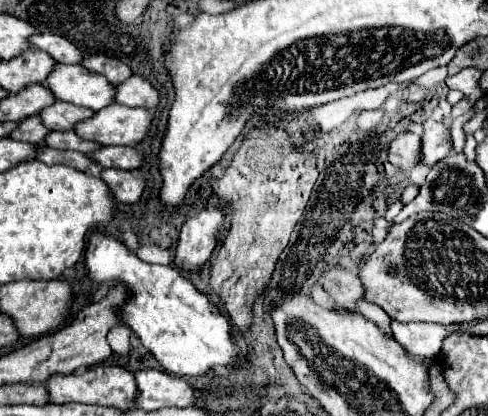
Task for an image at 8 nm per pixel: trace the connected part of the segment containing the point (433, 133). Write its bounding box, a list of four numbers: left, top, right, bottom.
[423,121,451,165]

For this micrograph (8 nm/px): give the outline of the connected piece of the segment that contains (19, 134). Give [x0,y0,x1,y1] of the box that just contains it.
[11,115,49,143]

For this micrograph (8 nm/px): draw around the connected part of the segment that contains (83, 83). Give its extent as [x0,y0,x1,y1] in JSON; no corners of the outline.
[47,65,115,111]

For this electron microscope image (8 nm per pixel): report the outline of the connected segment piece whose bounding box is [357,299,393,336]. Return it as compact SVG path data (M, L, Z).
M362 299L362 304L357 304L357 310L370 321L374 322L386 335L393 336L390 327L391 319L381 307Z

